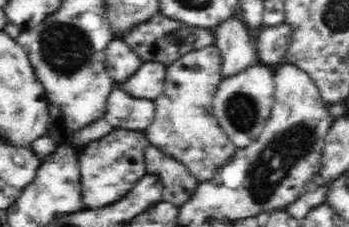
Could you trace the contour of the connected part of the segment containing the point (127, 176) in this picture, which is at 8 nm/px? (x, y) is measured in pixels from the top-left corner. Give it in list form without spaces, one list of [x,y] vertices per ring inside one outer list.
[[[114,128],[103,138],[94,139],[82,148],[78,153],[78,164],[80,166],[81,187],[84,190],[84,204],[89,210],[107,206],[109,202],[117,202],[125,194],[136,186],[136,182],[146,173],[145,161],[142,158],[142,150],[149,141],[142,131],[133,131]]]

